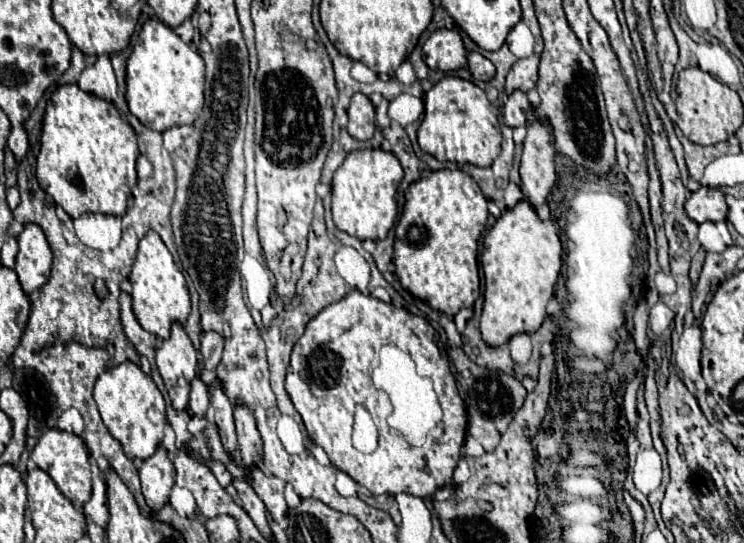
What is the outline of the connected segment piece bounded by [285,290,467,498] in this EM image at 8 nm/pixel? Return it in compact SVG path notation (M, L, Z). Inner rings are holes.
M353 290L339 302L321 310L307 324L305 334L291 352L285 390L301 414L313 442L327 452L341 472L349 474L373 496L395 496L405 492L419 498L433 498L439 488L453 484L453 472L461 460L461 446L467 434L467 412L457 392L455 376L449 370L449 360L437 346L437 332L427 320ZM385 344L393 344L407 352L419 376L431 378L439 394L439 404L443 408L443 438L425 444L425 448L409 446L403 436L387 424L385 416L379 414L373 370L379 366L379 350ZM327 380L333 380L333 386L327 386ZM359 404L375 410L375 418L383 420L377 422L379 446L371 454L359 452L351 440L355 406Z

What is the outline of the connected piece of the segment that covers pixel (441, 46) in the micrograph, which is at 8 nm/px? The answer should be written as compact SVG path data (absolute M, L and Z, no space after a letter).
M435 30L425 46L423 46L423 56L429 68L433 70L443 70L443 72L453 72L459 70L467 64L467 54L461 42L461 36L457 30Z

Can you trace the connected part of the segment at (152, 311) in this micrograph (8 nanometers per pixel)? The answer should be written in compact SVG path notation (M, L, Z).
M149 230L141 238L137 258L135 258L135 264L133 264L131 274L129 274L129 282L133 286L131 300L133 300L135 316L137 316L139 324L147 332L151 332L153 336L167 340L167 336L171 336L171 324L175 324L175 322L183 324L189 318L191 296L189 296L187 282L185 282L171 252L165 248L165 244L157 232Z

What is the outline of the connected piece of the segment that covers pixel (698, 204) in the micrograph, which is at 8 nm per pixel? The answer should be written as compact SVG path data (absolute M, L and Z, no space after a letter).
M701 186L697 192L693 192L687 198L685 204L685 212L691 220L695 222L717 222L717 220L725 220L727 216L727 204L725 204L725 196L723 192L715 190L715 188L707 188Z

